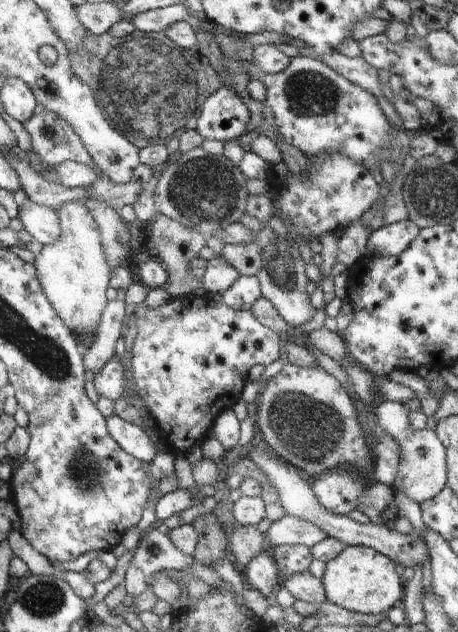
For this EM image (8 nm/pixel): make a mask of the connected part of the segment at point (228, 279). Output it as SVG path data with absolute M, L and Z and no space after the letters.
M216 255L207 260L201 283L206 292L223 293L227 291L236 280L239 279L239 272L222 256Z

